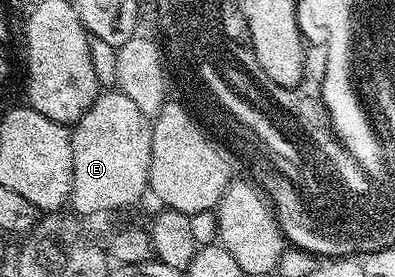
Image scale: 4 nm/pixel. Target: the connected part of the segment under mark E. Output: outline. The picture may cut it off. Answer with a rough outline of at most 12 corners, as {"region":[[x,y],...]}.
{"region":[[117,88],[74,123],[76,215],[149,190],[152,119]]}

